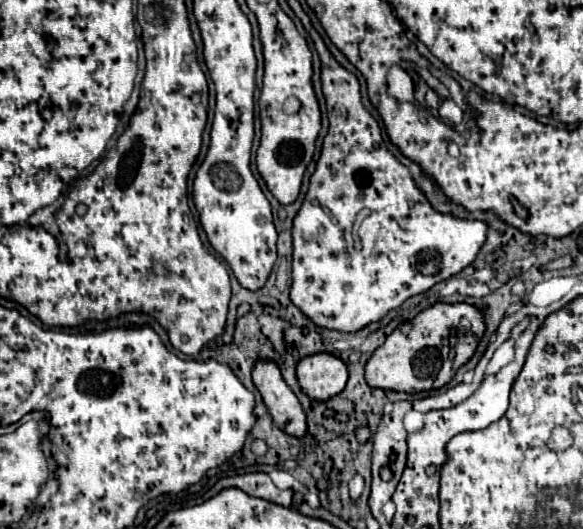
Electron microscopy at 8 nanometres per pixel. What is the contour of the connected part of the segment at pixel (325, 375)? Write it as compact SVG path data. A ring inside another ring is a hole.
M315 353L297 363L297 379L309 399L327 401L343 391L347 367L335 355Z

